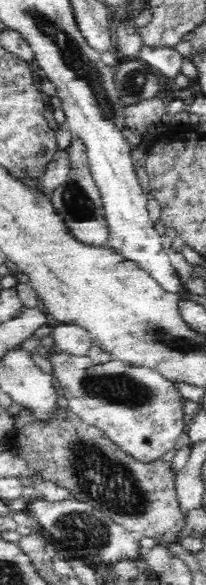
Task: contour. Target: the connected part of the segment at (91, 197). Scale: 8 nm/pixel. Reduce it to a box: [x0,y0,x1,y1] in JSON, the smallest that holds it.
[49,137,109,248]

